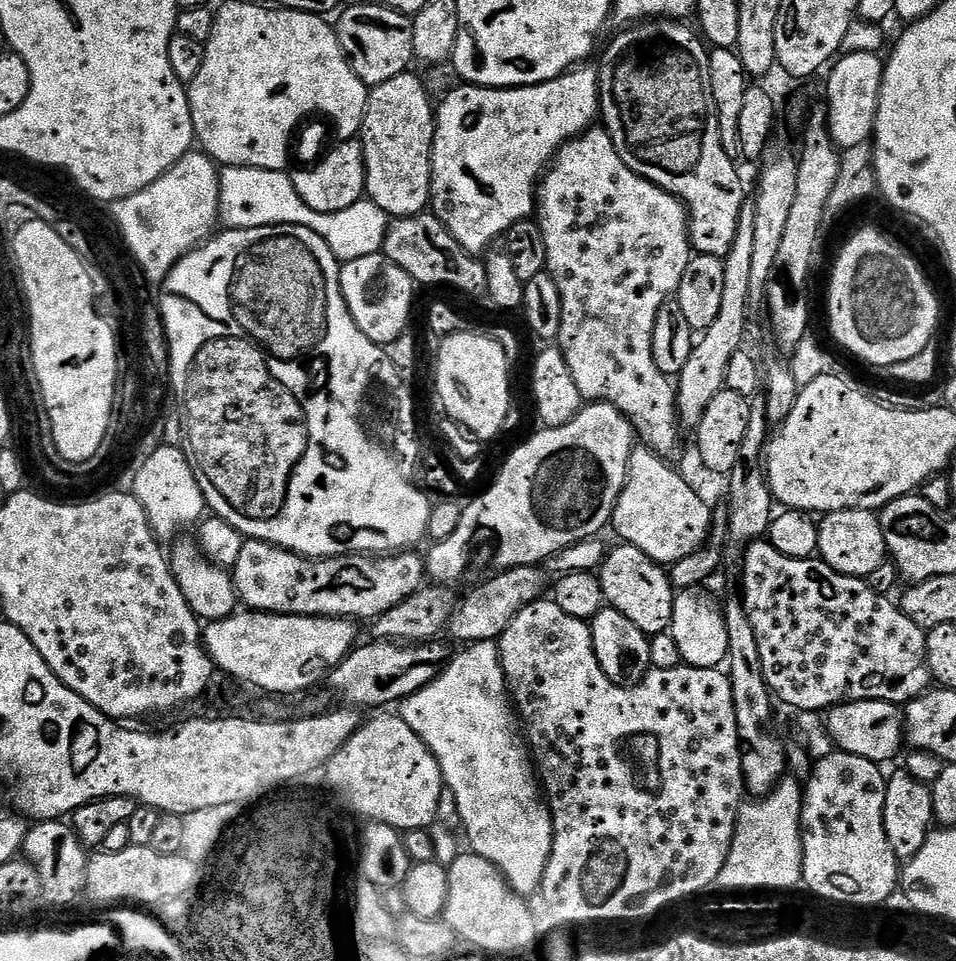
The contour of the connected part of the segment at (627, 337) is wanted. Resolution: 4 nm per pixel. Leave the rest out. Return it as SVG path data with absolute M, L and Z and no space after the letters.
M593 126L572 140L565 140L564 145L556 149L556 155L550 167L543 173L538 184L538 199L534 204L534 216L538 221L544 267L556 284L556 289L560 292L558 347L574 378L574 386L578 388L581 401L614 406L623 416L628 417L635 435L643 447L657 452L658 455L665 458L671 457L671 452L680 444L680 432L682 433L676 406L678 388L669 377L664 375L662 370L658 370L658 366L652 361L652 334L654 318L658 318L658 310L675 297L678 286L682 282L682 274L686 274L686 266L692 261L694 255L692 242L688 238L688 214L684 205L680 203L677 196L671 196L666 189L659 188L657 184L651 184L647 178L630 170L630 166L626 166L626 162L622 162L614 142L608 136L607 128Z

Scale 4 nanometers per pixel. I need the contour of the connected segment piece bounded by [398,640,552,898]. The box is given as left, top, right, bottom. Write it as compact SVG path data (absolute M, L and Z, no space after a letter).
M487 640L486 642L478 642L477 644L467 645L463 650L451 657L439 669L438 674L430 683L422 690L418 690L412 696L399 701L398 714L406 722L406 726L410 726L410 730L414 730L414 734L418 734L418 738L424 740L424 744L434 754L434 758L440 767L440 773L444 776L444 782L450 791L454 792L454 799L457 802L457 813L461 815L463 824L462 832L468 835L468 844L475 855L486 858L500 872L508 882L508 887L516 893L517 896L525 898L531 897L531 892L535 893L539 889L544 871L546 870L546 862L550 858L550 850L552 849L552 813L548 811L547 803L542 799L542 789L538 783L538 777L534 771L530 749L526 743L525 737L522 735L521 725L518 723L517 713L514 711L514 705L508 695L508 684L504 681L504 671L500 665L500 649L497 641Z

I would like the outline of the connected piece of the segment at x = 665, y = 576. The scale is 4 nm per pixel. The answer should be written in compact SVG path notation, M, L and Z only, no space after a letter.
M620 542L617 545L613 552L611 549L605 555L604 563L598 569L607 607L626 614L626 618L649 638L669 631L676 596L671 575L633 544Z

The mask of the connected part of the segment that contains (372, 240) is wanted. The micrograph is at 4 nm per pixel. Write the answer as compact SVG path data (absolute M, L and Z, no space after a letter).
M223 167L220 171L219 180L219 210L217 212L219 221L228 228L261 228L264 225L292 224L306 226L313 230L331 248L337 261L348 263L354 258L377 255L384 243L384 232L388 225L388 217L371 200L365 198L359 200L354 206L347 207L341 212L334 214L322 214L320 211L312 210L298 198L298 192L294 190L291 175L285 171L258 170L248 167Z

